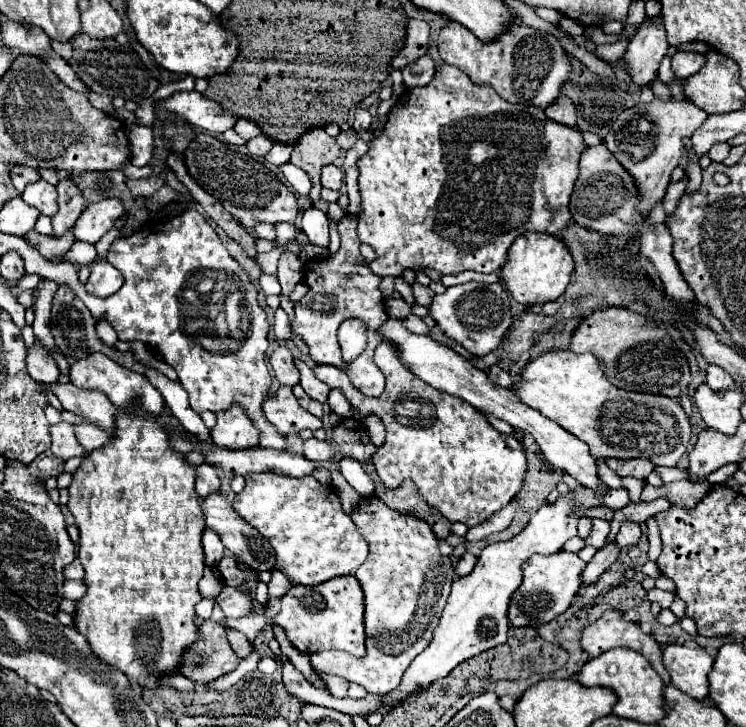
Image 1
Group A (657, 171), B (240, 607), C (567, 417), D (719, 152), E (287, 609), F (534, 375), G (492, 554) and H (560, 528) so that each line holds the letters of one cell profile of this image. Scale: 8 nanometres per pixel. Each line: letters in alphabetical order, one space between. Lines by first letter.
A
B
C F
D
E
G H

